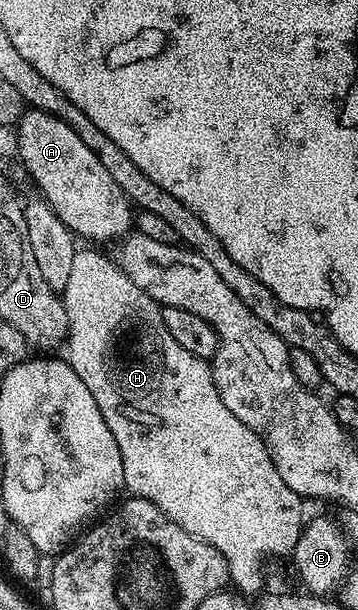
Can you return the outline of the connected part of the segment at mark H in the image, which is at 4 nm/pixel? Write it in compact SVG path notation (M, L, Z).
M97 247L85 248L89 249L75 249L72 272L63 292L69 320L67 360L75 375L87 383L87 391L99 403L103 420L115 435L115 443L119 443L125 489L132 496L155 503L183 531L213 545L225 556L229 580L242 594L260 594L266 588L261 570L265 557L292 554L295 543L299 543L306 520L303 499L283 483L259 435L227 411L213 382L210 362L191 355L167 331L162 306L143 287L135 287L112 256L104 257Z

